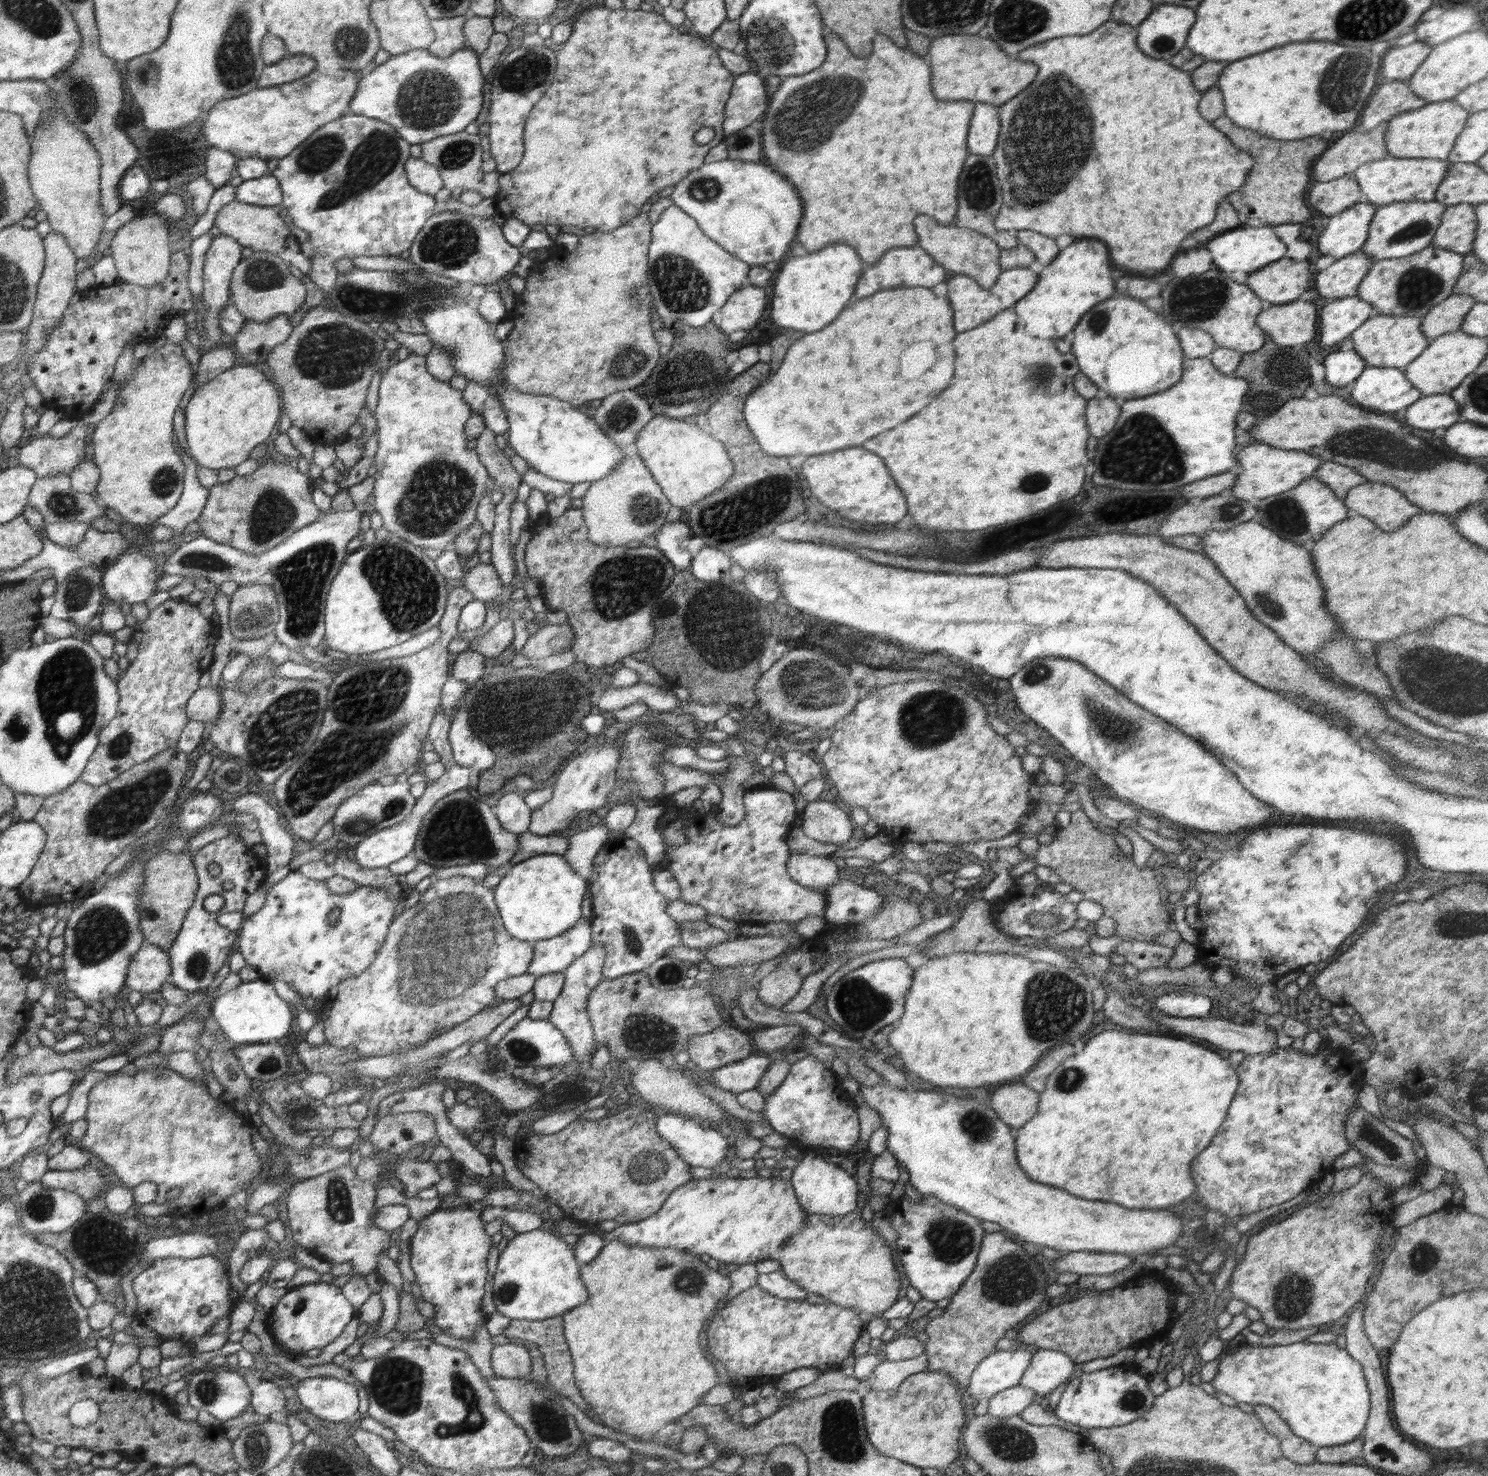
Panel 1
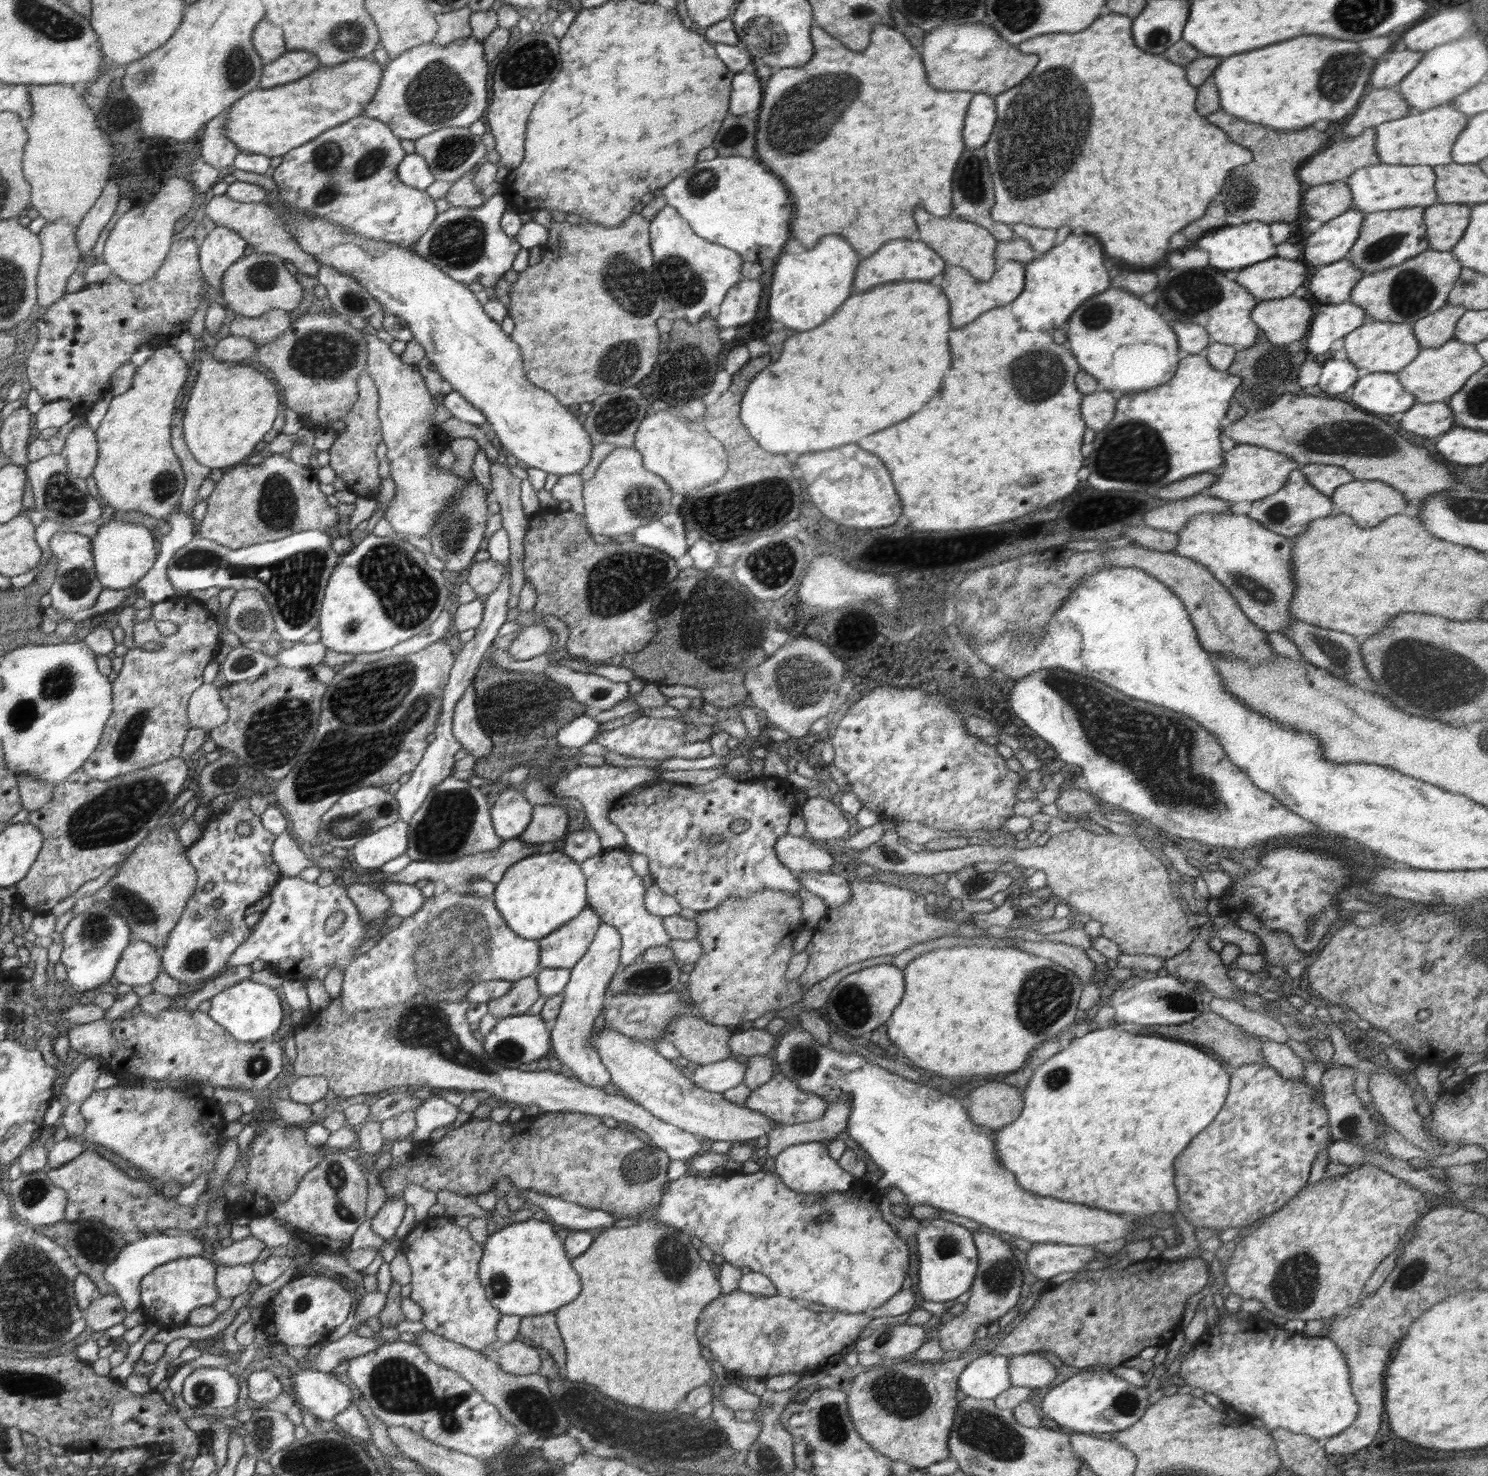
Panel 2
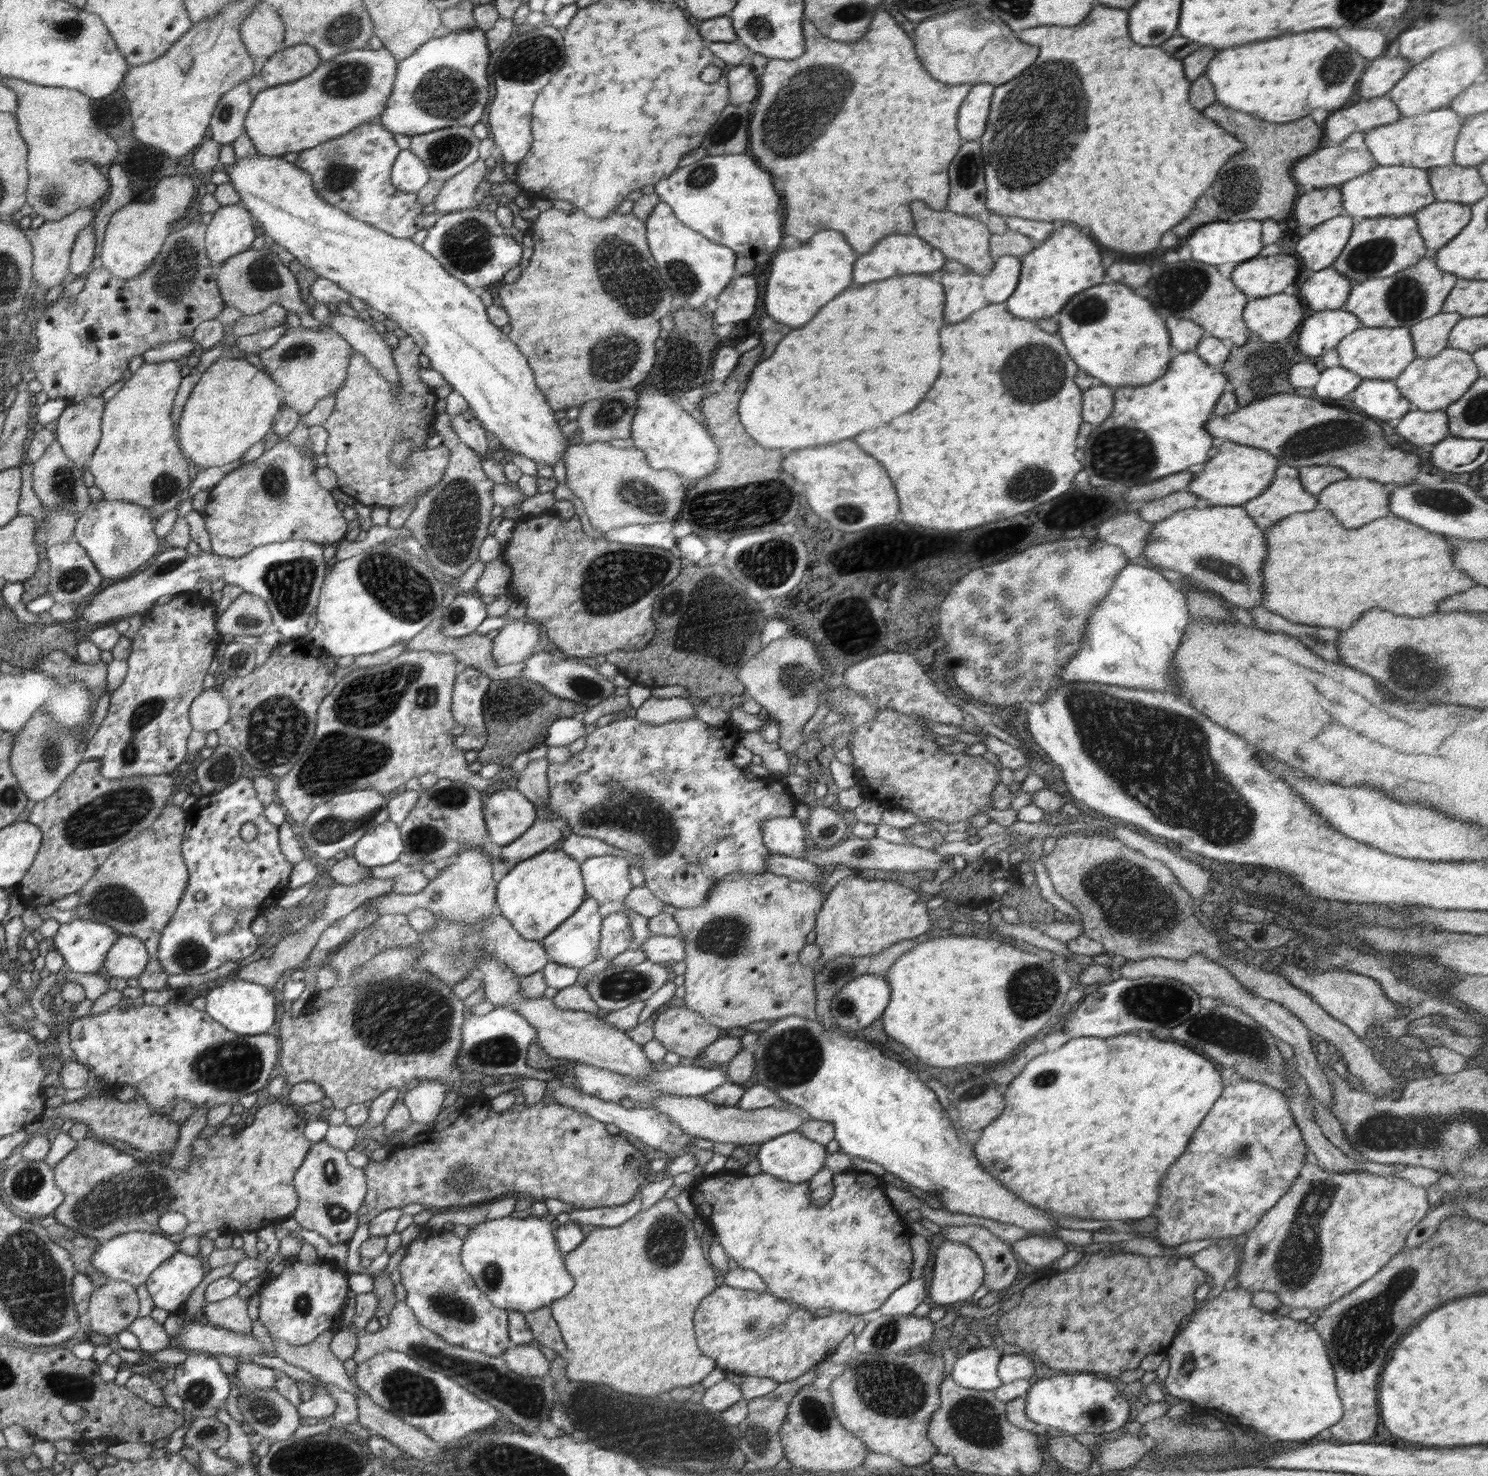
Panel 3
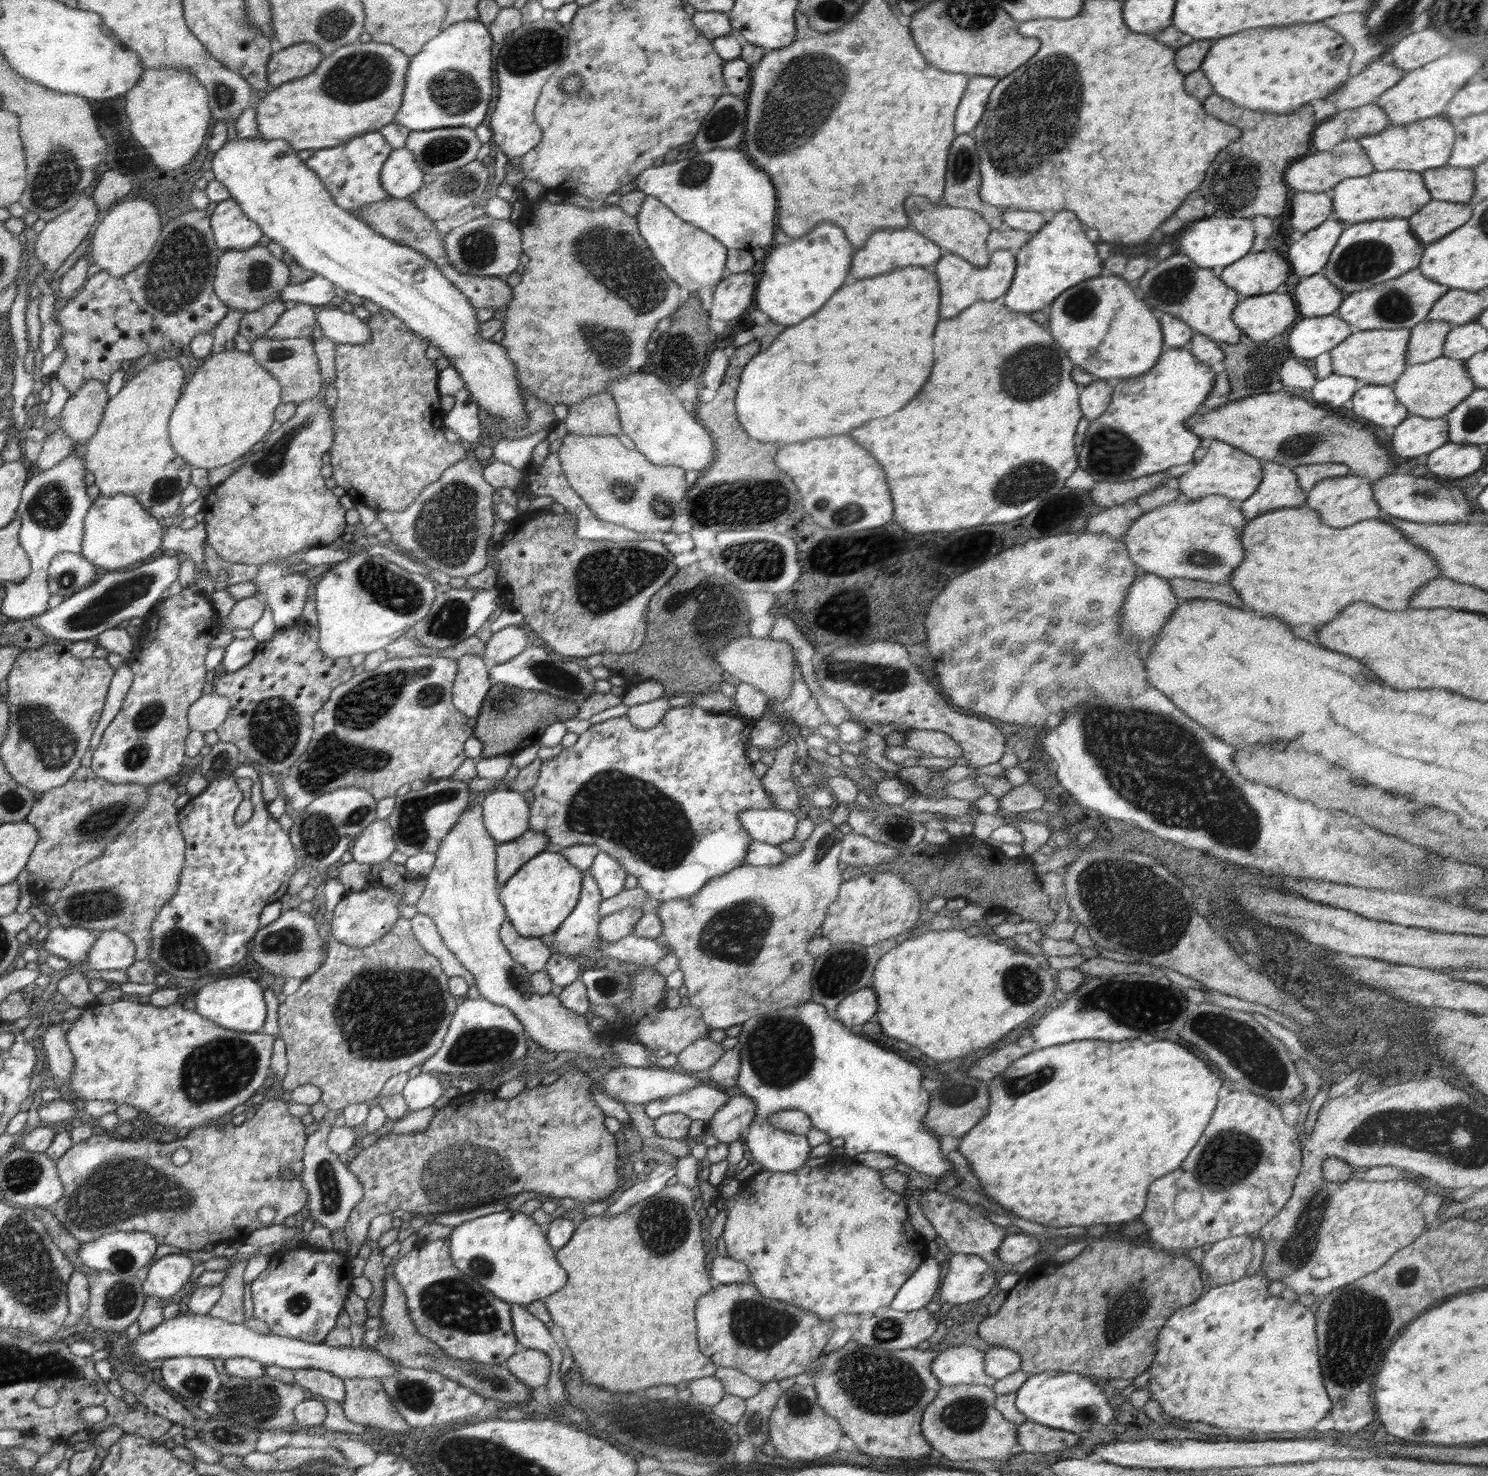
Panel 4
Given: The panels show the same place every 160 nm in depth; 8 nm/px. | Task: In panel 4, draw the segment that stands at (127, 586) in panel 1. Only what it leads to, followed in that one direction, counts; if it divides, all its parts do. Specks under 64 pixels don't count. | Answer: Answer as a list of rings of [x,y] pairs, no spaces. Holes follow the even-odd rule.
[[[98,495],[84,519],[81,554],[98,568],[124,570],[146,560],[162,544],[162,526],[130,495]]]

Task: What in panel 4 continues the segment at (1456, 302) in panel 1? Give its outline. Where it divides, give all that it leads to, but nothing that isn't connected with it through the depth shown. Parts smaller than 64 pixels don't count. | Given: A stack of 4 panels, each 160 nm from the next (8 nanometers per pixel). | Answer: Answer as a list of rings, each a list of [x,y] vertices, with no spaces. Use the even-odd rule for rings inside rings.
[[[1427,320],[1413,326],[1408,344],[1407,366],[1426,364],[1443,356],[1446,335],[1453,325],[1445,320]]]

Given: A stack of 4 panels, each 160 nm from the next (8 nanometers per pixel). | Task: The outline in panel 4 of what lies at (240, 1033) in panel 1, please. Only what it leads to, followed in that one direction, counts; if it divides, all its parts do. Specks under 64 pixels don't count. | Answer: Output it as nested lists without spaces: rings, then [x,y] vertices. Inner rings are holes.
[[[228,977],[211,983],[203,981],[200,983],[200,989],[193,991],[192,999],[197,1004],[195,1010],[200,1013],[200,1016],[235,1031],[256,1032],[264,1024],[264,1018],[266,1018],[266,1004],[262,998],[262,988],[249,977]]]

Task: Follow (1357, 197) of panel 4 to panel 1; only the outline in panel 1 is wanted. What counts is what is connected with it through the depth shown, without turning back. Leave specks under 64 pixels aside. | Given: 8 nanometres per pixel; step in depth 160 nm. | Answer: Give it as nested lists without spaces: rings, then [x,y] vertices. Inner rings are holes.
[[[1386,156],[1356,168],[1351,175],[1356,179],[1364,200],[1370,204],[1384,205],[1400,201],[1428,202],[1435,200],[1440,181],[1452,162],[1434,158],[1394,158]]]

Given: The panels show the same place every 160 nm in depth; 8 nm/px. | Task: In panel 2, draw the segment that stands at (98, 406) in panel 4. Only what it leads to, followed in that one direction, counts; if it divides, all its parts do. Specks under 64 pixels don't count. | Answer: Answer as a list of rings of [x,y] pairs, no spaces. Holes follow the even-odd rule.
[[[87,422],[78,424],[66,437],[64,448],[60,452],[67,460],[72,476],[86,480],[95,470],[99,456],[99,443],[96,432]]]

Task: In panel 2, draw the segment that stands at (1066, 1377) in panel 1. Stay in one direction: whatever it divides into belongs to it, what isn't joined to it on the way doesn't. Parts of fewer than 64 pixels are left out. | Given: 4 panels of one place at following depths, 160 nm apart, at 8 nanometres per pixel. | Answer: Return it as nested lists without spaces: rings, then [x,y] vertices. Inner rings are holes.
[[[1026,1353],[1009,1356],[1010,1385],[1028,1386],[1031,1390],[1039,1390],[1050,1386],[1057,1376],[1055,1366],[1042,1355]]]

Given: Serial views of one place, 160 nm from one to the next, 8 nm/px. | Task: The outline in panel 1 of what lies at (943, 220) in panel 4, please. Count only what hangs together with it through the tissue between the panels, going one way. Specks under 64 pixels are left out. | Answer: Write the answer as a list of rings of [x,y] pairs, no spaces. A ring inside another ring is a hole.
[[[916,216],[914,220],[918,232],[918,244],[940,266],[946,270],[953,270],[958,275],[972,277],[982,288],[989,289],[1003,271],[999,265],[1001,248],[995,240],[976,232],[971,228],[964,228],[954,223],[940,226],[932,220],[932,216]]]

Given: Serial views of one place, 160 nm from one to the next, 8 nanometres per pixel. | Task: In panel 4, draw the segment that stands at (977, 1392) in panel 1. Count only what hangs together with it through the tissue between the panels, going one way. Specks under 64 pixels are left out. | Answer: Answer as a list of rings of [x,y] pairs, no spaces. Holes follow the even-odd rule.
[[[954,1344],[940,1351],[930,1365],[941,1386],[984,1385],[992,1388],[996,1380],[984,1373],[983,1349],[972,1344]]]

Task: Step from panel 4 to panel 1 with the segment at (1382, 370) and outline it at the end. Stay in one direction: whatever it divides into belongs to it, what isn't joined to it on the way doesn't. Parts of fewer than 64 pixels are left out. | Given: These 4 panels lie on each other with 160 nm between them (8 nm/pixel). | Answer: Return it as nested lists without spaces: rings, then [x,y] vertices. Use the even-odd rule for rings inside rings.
[[[1373,315],[1366,319],[1352,334],[1354,351],[1369,367],[1405,368],[1430,346],[1430,340],[1420,330],[1422,318],[1417,316]]]

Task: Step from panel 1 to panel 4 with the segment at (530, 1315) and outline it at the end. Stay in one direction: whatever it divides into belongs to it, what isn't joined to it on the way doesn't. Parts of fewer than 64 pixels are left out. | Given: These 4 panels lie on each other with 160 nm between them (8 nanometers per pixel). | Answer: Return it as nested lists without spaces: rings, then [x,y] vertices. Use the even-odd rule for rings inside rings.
[[[508,1209],[468,1220],[455,1226],[446,1239],[450,1240],[455,1267],[509,1305],[524,1306],[547,1299],[566,1286],[570,1278],[538,1223],[519,1210]]]

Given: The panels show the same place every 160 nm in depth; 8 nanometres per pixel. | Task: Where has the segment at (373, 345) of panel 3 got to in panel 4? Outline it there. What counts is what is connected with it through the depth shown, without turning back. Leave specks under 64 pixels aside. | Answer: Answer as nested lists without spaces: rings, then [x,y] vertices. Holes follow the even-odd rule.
[[[338,307],[325,308],[317,313],[317,322],[320,324],[320,330],[324,333],[325,338],[338,344],[372,344],[371,329],[369,326],[354,313],[343,312]]]

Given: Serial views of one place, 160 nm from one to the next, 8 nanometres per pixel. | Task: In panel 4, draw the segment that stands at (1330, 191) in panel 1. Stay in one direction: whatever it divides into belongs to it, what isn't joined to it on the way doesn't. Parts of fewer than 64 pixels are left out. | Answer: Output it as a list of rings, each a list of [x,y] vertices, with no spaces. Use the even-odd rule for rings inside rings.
[[[1298,192],[1292,197],[1292,226],[1307,233],[1331,218],[1333,200],[1327,192]]]

